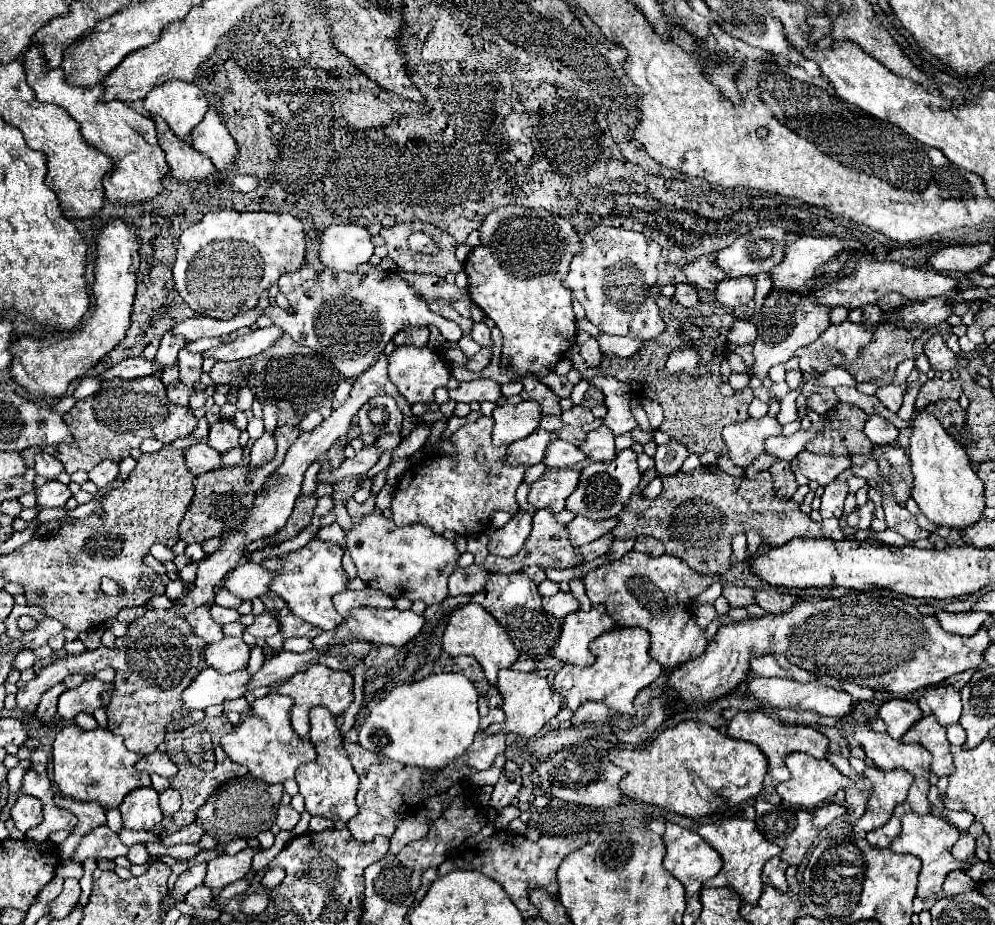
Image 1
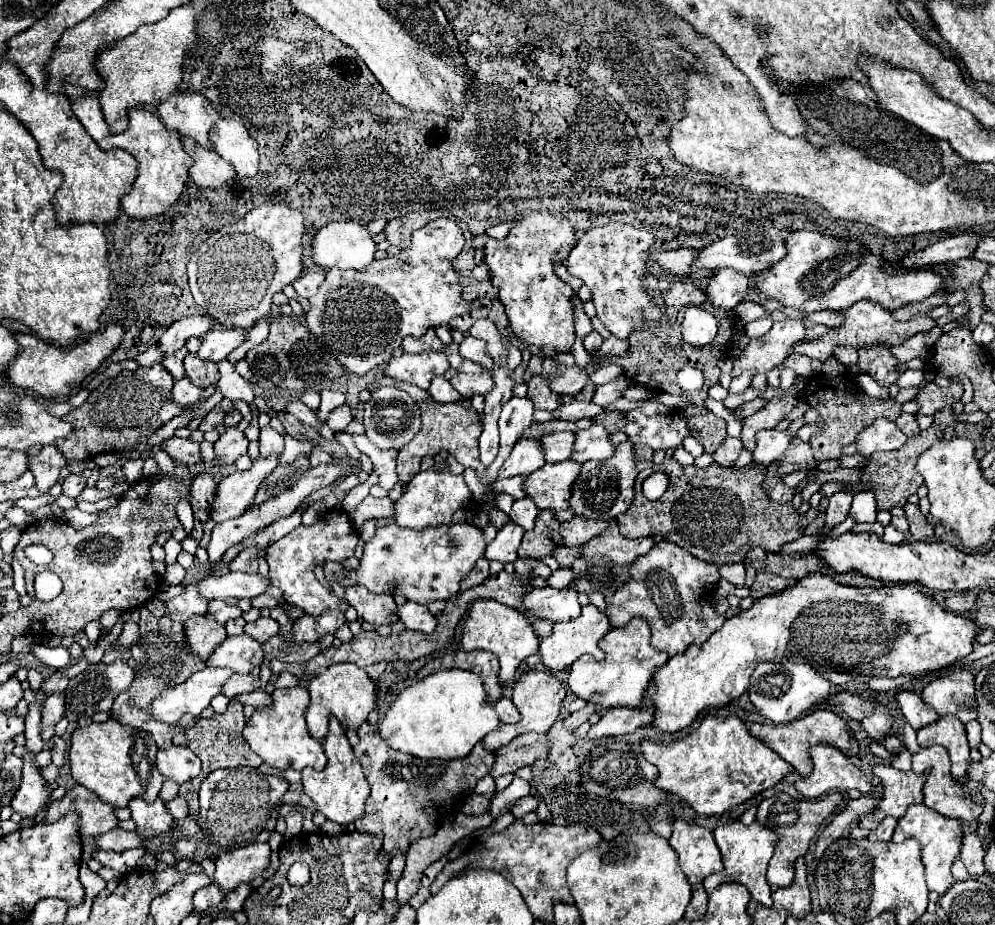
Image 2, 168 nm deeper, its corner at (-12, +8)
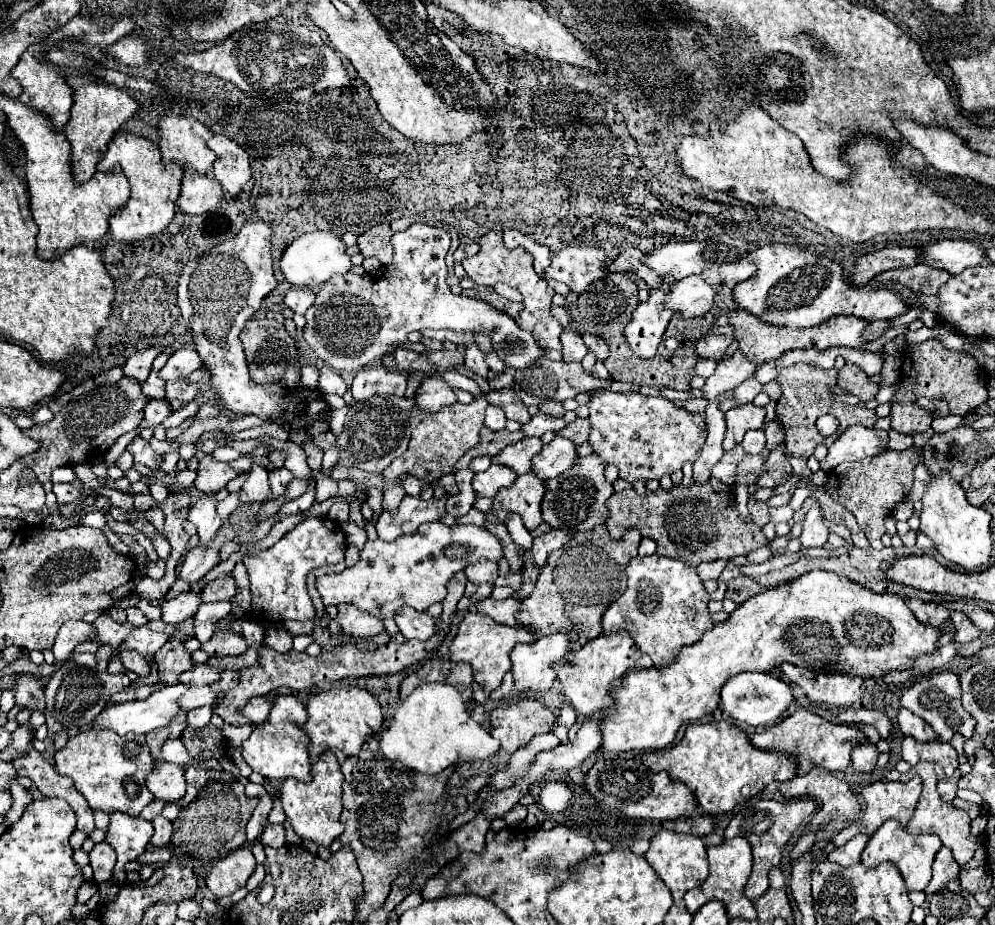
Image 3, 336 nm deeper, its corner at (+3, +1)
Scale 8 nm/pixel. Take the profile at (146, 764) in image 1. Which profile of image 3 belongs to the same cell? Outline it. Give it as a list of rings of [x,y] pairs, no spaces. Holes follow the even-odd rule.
[[[169,761],[155,763],[145,783],[147,783],[147,789],[153,793],[153,797],[163,801],[177,801],[185,795],[185,789],[187,789],[185,771],[179,765]]]

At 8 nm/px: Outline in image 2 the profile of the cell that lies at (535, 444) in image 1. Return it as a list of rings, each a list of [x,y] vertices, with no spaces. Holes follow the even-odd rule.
[[[518,440],[512,454],[502,464],[498,476],[512,478],[512,476],[528,476],[534,470],[544,466],[544,454],[538,440]]]

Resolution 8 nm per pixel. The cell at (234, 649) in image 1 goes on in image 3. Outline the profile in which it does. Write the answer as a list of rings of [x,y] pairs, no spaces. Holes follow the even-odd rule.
[[[203,663],[203,665],[195,665],[191,671],[181,673],[181,683],[189,683],[189,685],[213,685],[215,681],[221,679],[221,671],[215,665]]]

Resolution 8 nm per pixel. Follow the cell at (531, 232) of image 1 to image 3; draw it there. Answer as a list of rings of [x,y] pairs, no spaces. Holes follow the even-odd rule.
[[[489,231],[487,235],[483,235],[479,239],[479,253],[473,257],[465,257],[463,259],[463,267],[467,271],[467,275],[477,283],[477,285],[495,285],[495,283],[507,283],[509,287],[515,287],[521,295],[523,295],[523,311],[517,315],[517,325],[525,331],[529,331],[537,345],[541,349],[557,349],[561,351],[561,341],[559,335],[563,331],[563,327],[559,325],[559,321],[551,315],[551,297],[555,295],[555,291],[547,285],[545,279],[541,279],[535,269],[533,269],[533,257],[527,249],[523,247],[515,247],[515,249],[507,249],[503,245],[501,239],[501,231]]]

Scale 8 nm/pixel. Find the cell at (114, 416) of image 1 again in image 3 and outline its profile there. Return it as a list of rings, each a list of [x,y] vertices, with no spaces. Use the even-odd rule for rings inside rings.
[[[123,377],[113,385],[95,387],[91,393],[85,393],[69,401],[49,423],[33,425],[25,431],[31,439],[41,441],[41,449],[23,461],[35,471],[41,483],[51,479],[51,471],[63,465],[87,463],[91,459],[103,459],[109,447],[125,433],[139,427],[143,421],[143,409],[149,403],[149,397],[141,393],[141,383],[133,377]]]

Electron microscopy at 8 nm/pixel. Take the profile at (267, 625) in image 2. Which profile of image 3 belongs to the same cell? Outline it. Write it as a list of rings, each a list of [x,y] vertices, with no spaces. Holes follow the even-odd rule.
[[[215,631],[213,637],[201,645],[209,657],[227,657],[227,655],[243,655],[247,651],[247,641],[241,633],[233,631]]]

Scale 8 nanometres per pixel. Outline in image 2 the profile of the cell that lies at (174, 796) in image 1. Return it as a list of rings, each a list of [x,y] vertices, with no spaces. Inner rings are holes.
[[[176,796],[174,800],[170,800],[170,802],[166,804],[166,808],[168,808],[168,812],[170,812],[176,820],[182,820],[182,818],[188,816],[188,804],[186,804],[186,800],[184,800],[182,796]]]

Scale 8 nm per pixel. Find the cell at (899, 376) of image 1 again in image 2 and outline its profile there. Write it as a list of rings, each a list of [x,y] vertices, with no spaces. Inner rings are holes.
[[[906,370],[898,382],[896,382],[900,388],[920,388],[926,384],[926,378],[924,378],[924,372],[922,370]]]

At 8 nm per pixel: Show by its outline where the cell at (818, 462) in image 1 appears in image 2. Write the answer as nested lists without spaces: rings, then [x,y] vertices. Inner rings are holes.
[[[798,438],[792,440],[792,448],[788,448],[788,452],[778,460],[778,468],[780,474],[790,474],[794,470],[808,470],[810,466],[816,466],[818,462],[812,456],[812,448],[808,446],[808,442],[802,442]]]

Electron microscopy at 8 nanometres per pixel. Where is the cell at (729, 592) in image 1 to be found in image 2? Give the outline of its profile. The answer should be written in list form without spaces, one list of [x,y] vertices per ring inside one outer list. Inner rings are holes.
[[[740,562],[740,564],[724,564],[724,566],[720,566],[718,568],[718,572],[720,572],[720,576],[724,578],[724,580],[728,580],[728,582],[732,582],[732,584],[736,584],[736,586],[744,586],[744,576],[746,576],[746,570],[744,570],[744,564]]]

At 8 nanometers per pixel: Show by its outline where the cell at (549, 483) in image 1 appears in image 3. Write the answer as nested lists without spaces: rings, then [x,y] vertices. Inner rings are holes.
[[[533,471],[523,473],[515,479],[511,487],[501,489],[495,495],[495,503],[489,513],[495,515],[497,521],[505,521],[507,513],[519,513],[525,527],[533,531],[541,521],[541,501],[545,495],[545,481],[539,479]]]

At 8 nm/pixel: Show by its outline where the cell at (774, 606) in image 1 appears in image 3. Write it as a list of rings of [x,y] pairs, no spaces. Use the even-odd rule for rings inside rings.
[[[741,575],[737,579],[731,579],[727,583],[727,593],[725,593],[725,599],[731,599],[733,603],[741,605],[745,603],[751,595],[757,595],[757,593],[763,593],[767,587],[763,587],[761,583],[757,583],[753,577],[747,577],[747,575]]]

